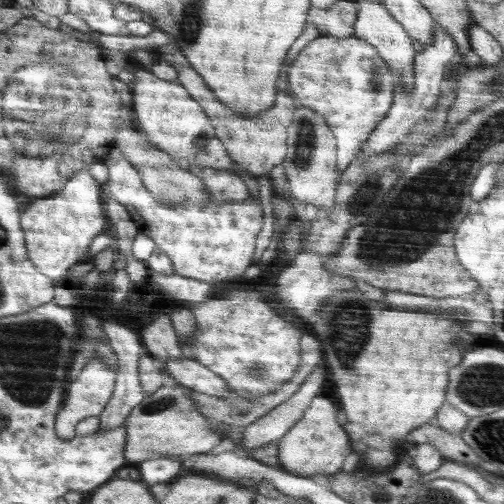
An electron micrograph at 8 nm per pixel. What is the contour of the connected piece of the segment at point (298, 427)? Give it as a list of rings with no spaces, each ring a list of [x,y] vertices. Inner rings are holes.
[[[323,392],[316,396],[296,424],[277,442],[282,470],[300,477],[332,476],[350,454],[352,442],[334,416],[334,406]]]

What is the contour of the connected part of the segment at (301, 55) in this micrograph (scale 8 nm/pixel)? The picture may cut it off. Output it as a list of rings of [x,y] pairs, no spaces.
[[[321,35],[310,41],[298,53],[295,60],[289,64],[288,78],[292,90],[300,98],[304,106],[310,106],[318,114],[324,115],[326,122],[337,137],[337,166],[338,170],[346,169],[360,153],[364,141],[376,129],[381,120],[388,116],[395,99],[397,79],[386,66],[386,62],[378,56],[376,46],[356,36],[348,38],[334,38],[334,36]]]

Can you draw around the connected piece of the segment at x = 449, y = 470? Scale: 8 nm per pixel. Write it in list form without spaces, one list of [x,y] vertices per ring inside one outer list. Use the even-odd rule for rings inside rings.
[[[444,459],[443,462],[444,464],[442,464],[438,470],[421,476],[419,484],[424,484],[424,482],[430,482],[437,479],[449,479],[468,484],[468,486],[473,487],[473,489],[482,496],[489,489],[496,487],[482,478],[482,476],[472,467],[460,464],[460,462],[456,462],[456,460]]]

